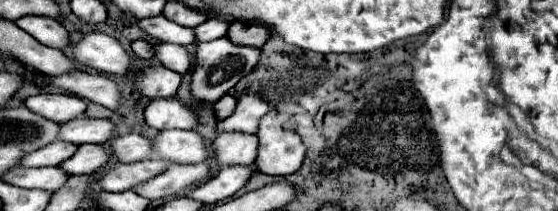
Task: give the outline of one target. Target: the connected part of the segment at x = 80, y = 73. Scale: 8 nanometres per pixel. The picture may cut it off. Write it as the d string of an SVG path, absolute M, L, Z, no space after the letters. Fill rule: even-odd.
M73 69L73 71L61 73L61 75L49 75L47 81L63 91L69 91L81 99L99 103L107 109L117 109L121 103L117 83L99 73Z

